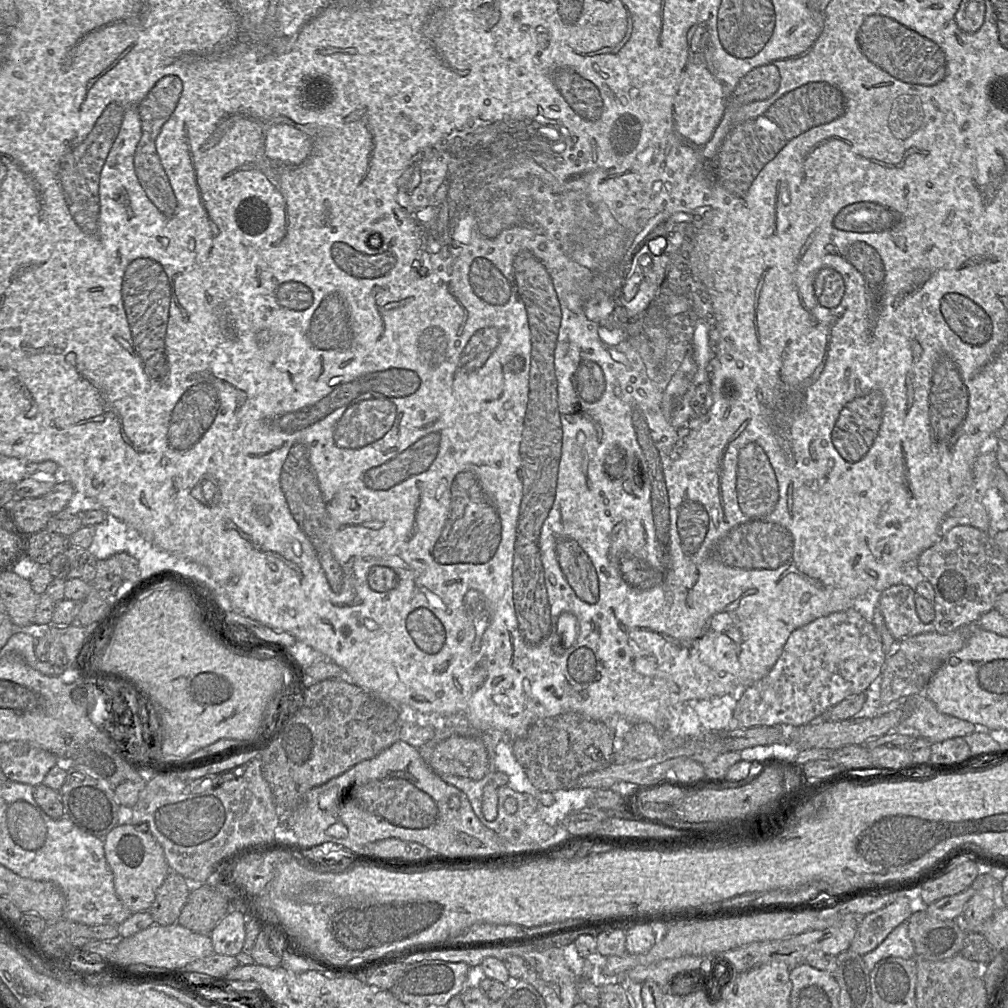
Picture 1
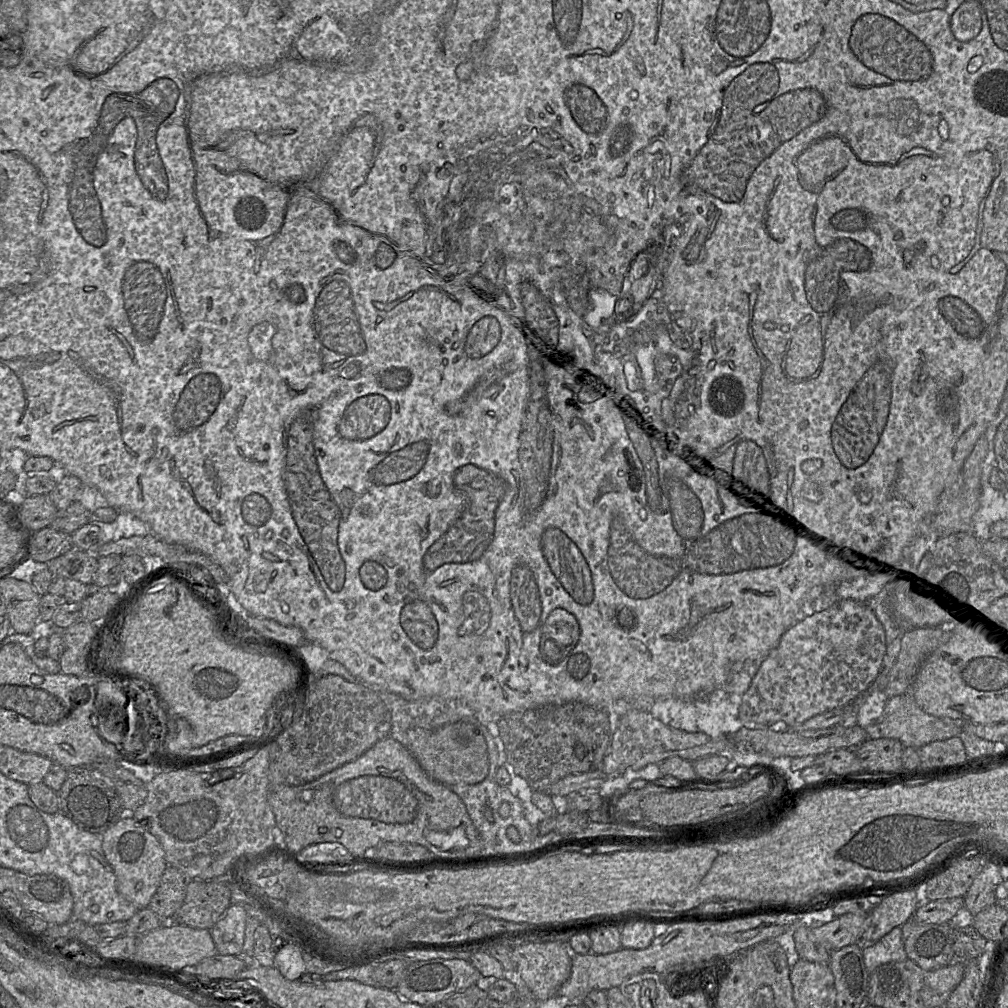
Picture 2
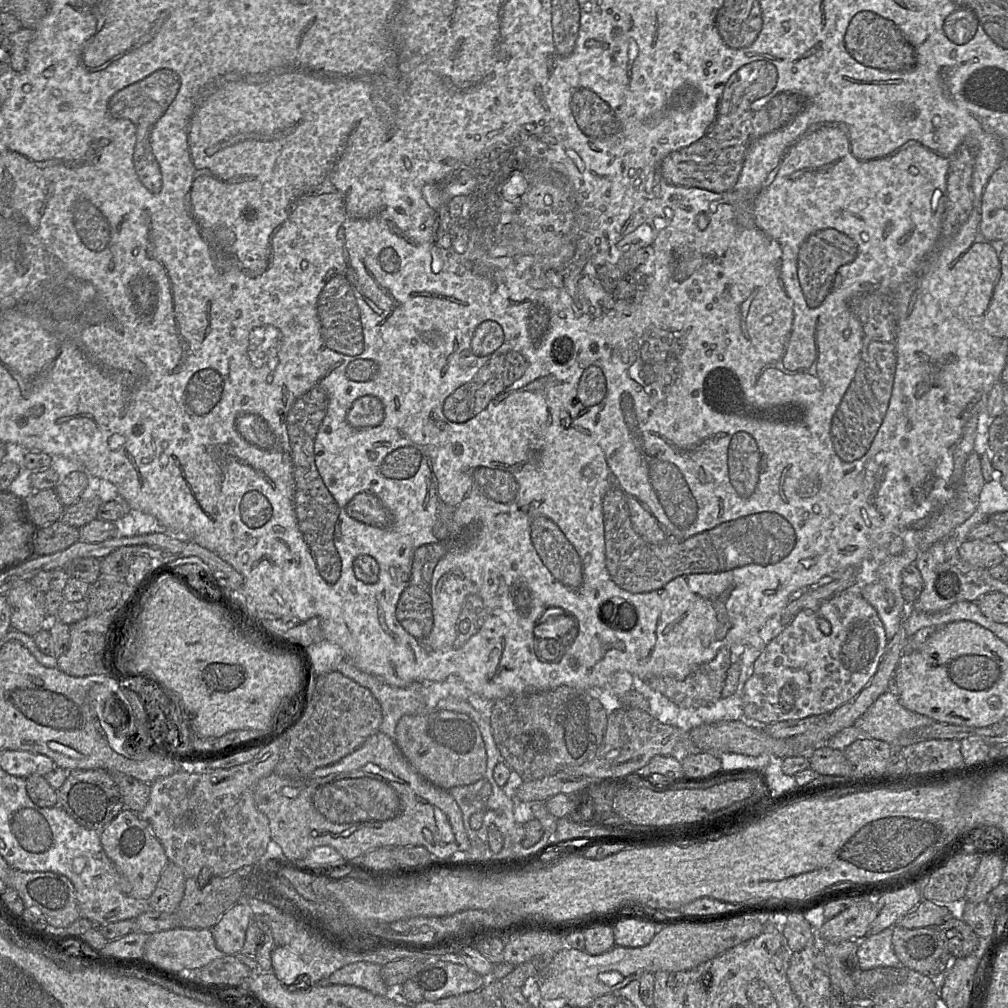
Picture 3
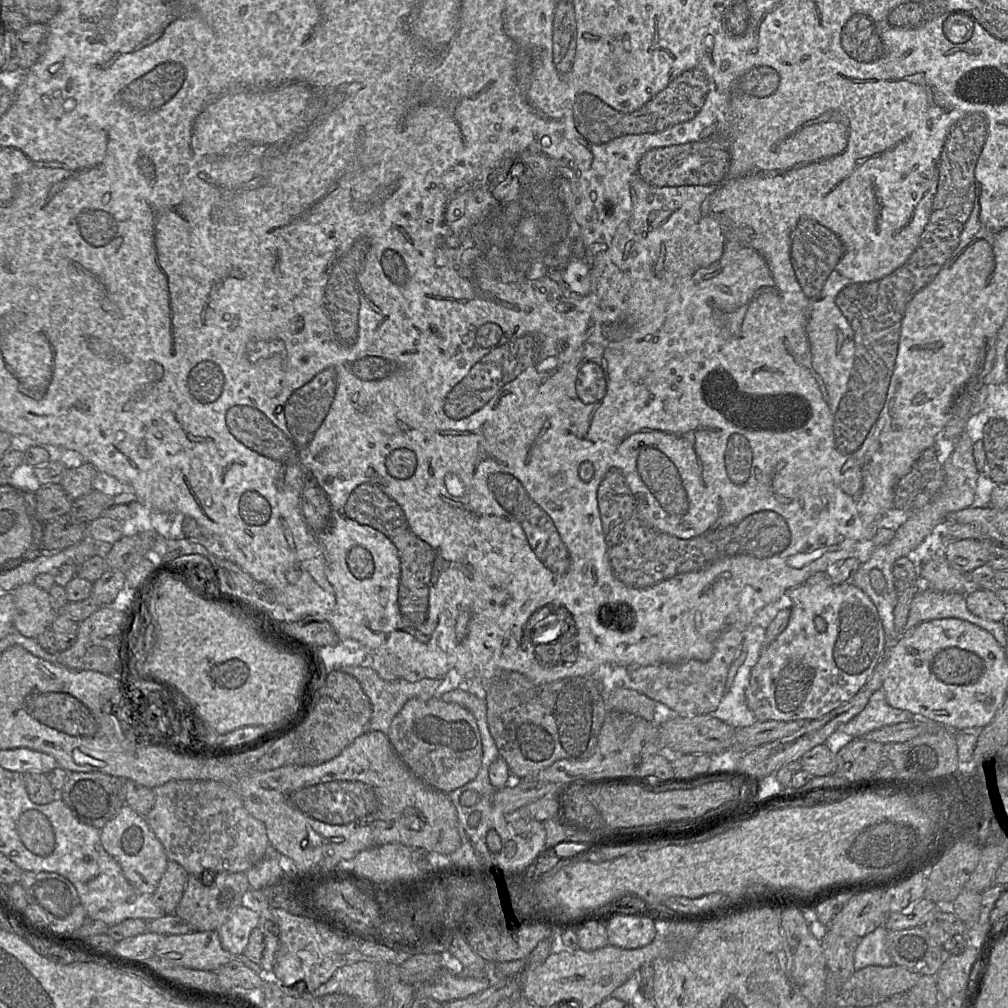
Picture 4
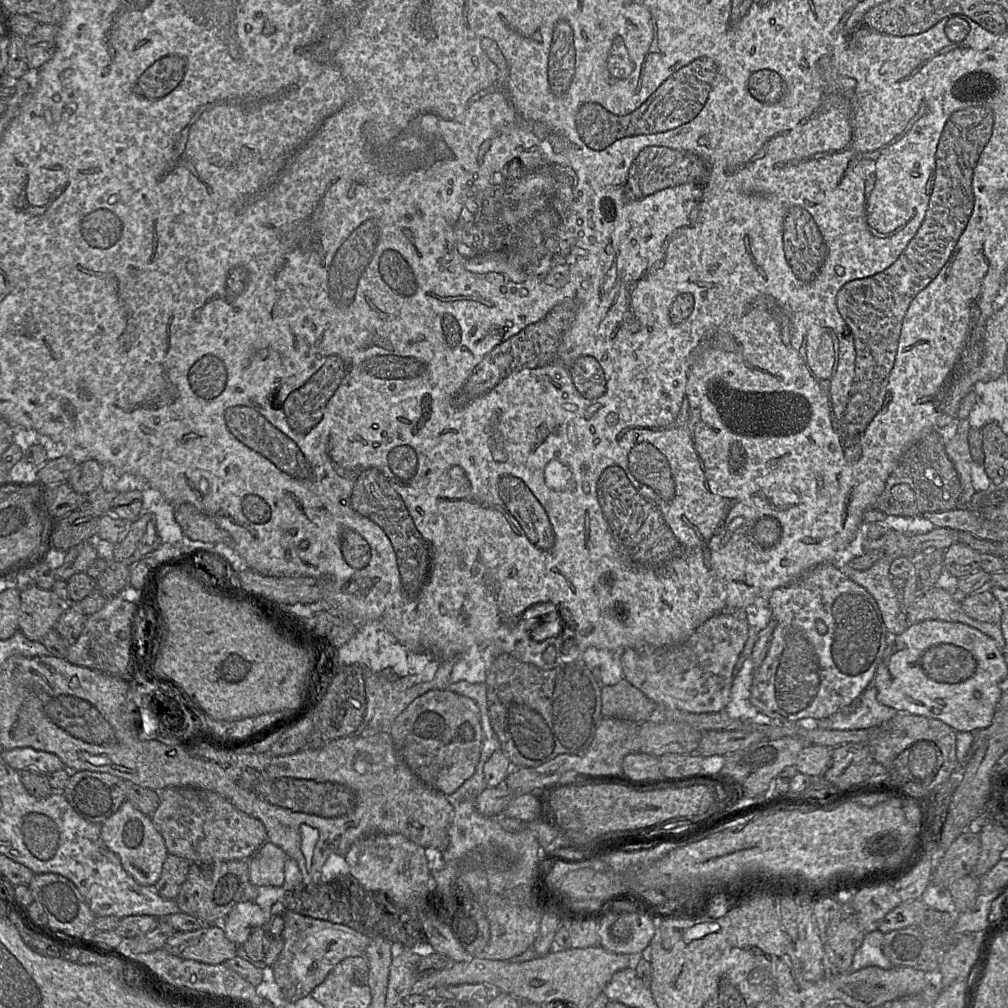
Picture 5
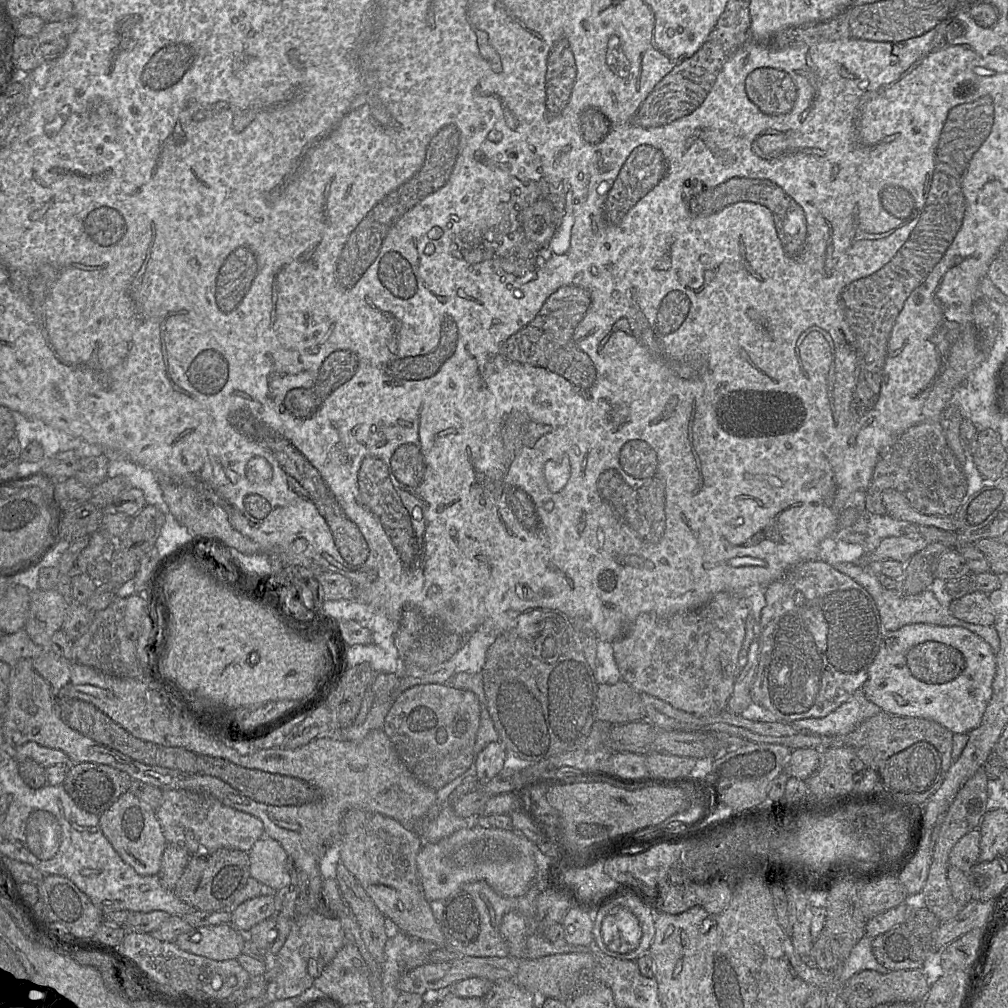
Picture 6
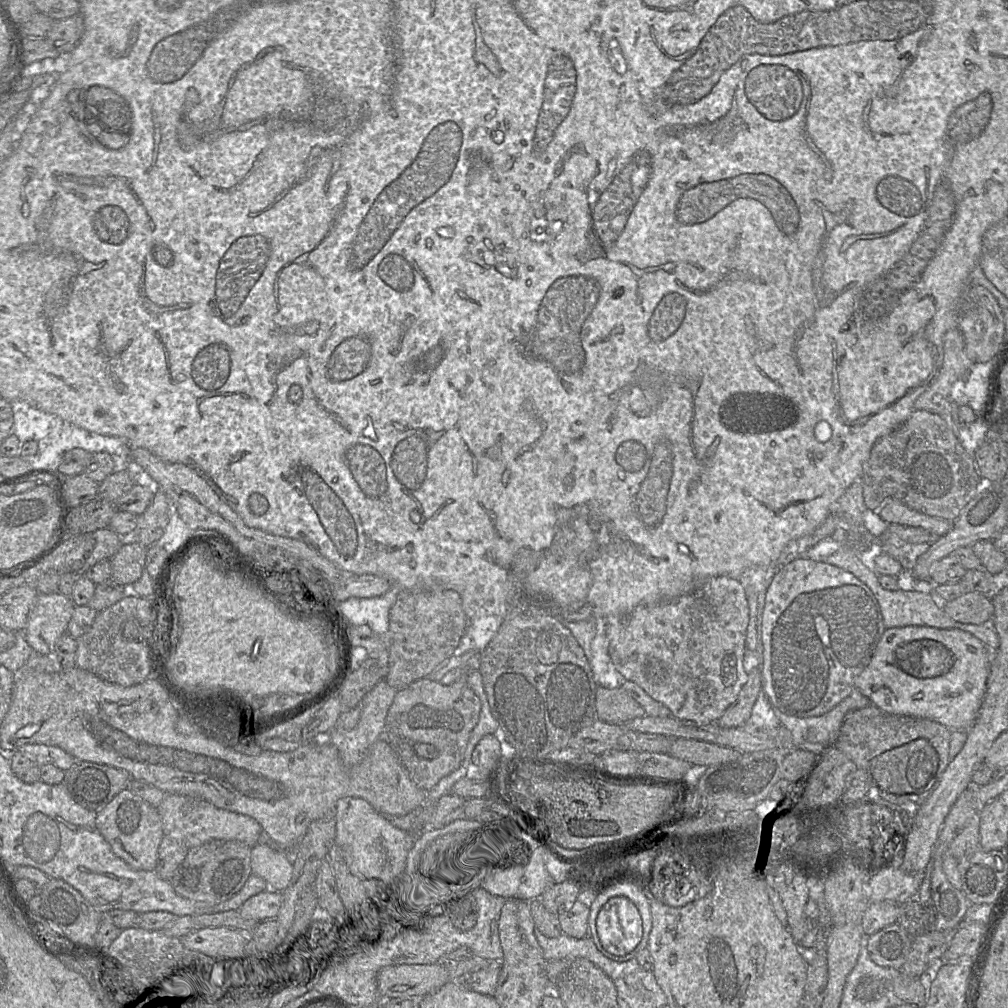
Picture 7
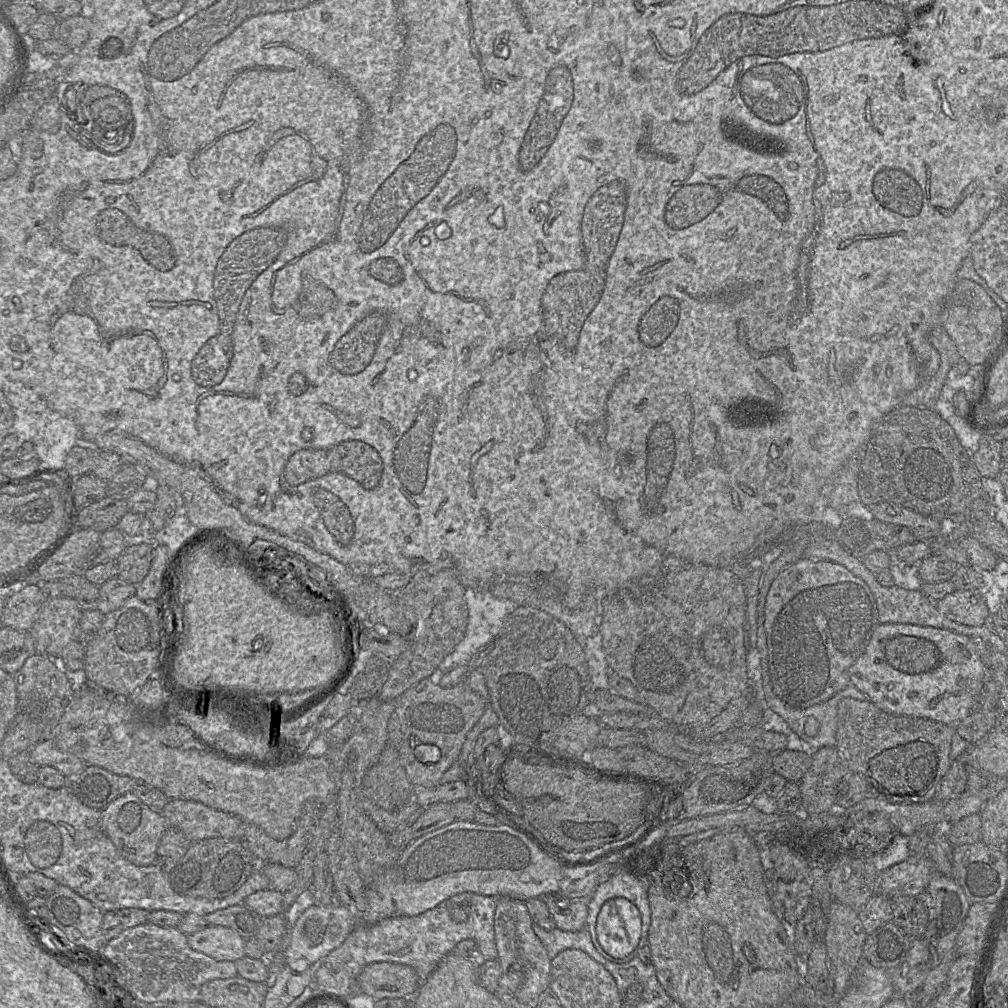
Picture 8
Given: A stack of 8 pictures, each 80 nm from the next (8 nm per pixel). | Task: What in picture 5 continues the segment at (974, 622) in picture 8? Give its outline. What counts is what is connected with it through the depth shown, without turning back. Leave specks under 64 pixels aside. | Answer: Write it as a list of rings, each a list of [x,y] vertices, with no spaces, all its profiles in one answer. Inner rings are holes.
[[[990,590],[977,591],[962,597],[960,601],[962,610],[969,617],[980,622],[999,624],[1001,606]]]

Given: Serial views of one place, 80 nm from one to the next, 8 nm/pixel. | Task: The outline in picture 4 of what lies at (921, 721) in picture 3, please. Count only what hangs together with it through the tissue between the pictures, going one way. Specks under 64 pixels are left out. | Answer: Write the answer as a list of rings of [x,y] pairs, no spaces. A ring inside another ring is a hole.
[[[879,689],[870,697],[865,708],[847,723],[840,725],[841,730],[853,737],[897,723],[908,722],[916,716],[912,713],[891,707],[885,697],[884,691]]]

